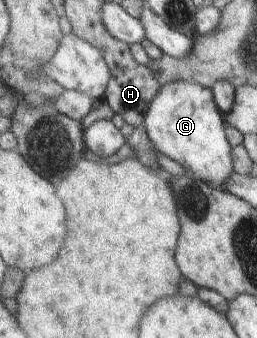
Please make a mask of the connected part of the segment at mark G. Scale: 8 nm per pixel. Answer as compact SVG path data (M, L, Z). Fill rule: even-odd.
M187 81L164 85L151 105L145 126L156 149L205 181L225 188L236 173L236 146L229 138L228 117L219 106L214 89Z

